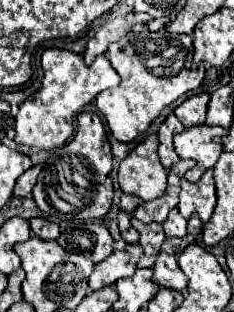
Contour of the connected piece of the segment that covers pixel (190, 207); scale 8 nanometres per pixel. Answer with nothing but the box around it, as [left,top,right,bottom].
[177,169,215,223]

